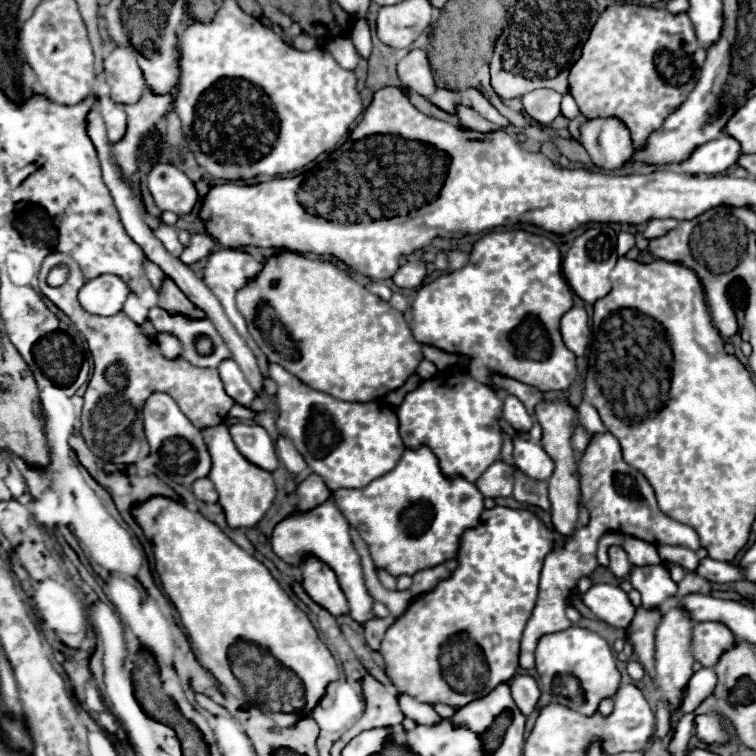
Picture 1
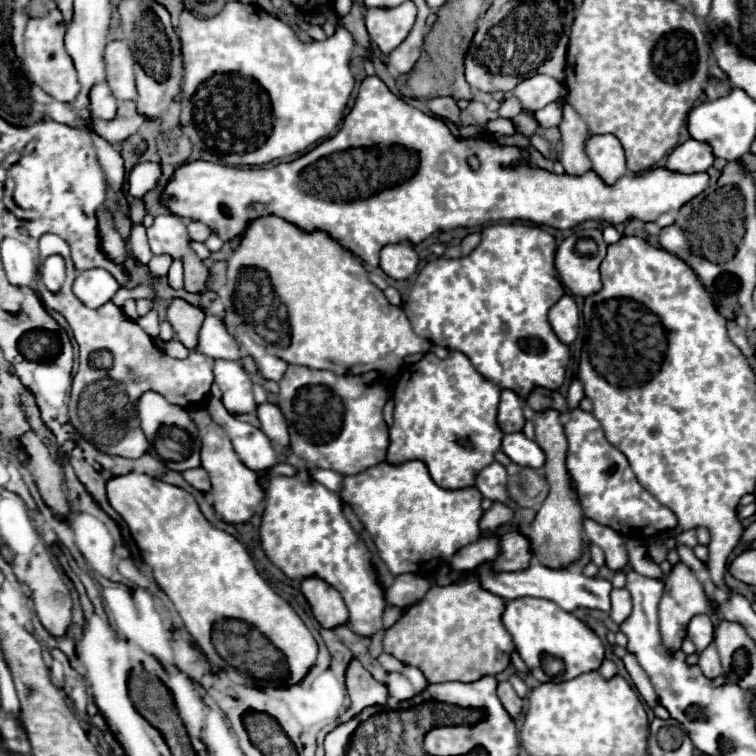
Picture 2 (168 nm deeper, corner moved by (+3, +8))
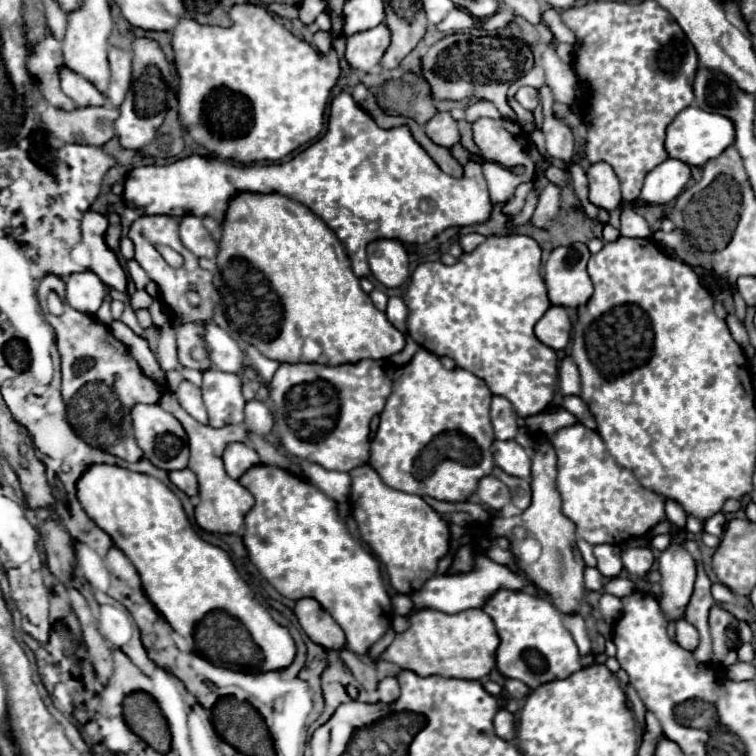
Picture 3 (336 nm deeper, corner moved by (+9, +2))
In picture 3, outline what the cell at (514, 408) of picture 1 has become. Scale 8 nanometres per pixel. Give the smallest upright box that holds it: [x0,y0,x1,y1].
[490,396,518,440]

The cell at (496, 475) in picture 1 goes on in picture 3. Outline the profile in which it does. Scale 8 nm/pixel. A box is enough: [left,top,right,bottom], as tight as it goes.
[476,476,510,510]

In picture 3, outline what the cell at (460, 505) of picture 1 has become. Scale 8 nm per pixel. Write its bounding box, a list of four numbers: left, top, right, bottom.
[350,464,448,594]

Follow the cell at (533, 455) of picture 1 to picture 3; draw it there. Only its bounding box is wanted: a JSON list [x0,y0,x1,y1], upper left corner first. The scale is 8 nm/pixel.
[492,440,530,478]

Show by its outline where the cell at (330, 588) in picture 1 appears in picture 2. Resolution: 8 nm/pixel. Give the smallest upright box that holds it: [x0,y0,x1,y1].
[300,576,348,628]

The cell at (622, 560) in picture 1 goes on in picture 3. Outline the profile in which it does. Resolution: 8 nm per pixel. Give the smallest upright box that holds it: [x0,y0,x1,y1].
[594,544,622,578]

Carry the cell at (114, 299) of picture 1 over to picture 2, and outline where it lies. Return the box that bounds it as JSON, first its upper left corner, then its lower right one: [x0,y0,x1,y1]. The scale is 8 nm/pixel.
[74,268,120,308]

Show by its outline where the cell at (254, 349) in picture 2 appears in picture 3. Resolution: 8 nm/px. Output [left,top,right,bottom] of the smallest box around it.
[246,346,280,384]

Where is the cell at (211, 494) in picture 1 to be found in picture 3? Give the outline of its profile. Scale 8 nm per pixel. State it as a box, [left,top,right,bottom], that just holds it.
[170,468,198,498]

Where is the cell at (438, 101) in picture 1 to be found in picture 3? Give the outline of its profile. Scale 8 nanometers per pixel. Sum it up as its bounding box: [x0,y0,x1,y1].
[424,112,460,148]

